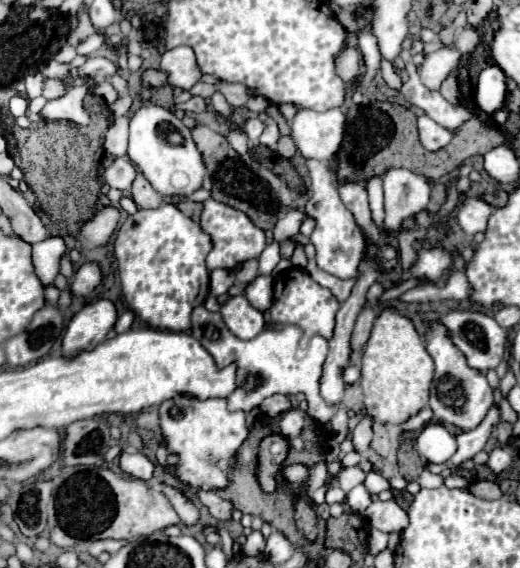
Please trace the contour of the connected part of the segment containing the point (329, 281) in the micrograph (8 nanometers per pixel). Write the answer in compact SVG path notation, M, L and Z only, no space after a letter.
M309 260L309 264L307 264L305 270L307 270L307 274L309 274L317 284L329 288L329 290L333 292L333 296L335 296L339 302L345 302L345 300L351 296L351 288L353 288L355 280L341 280L341 278L335 278L335 276L331 276L331 274L319 270L317 264L315 264L315 260Z

